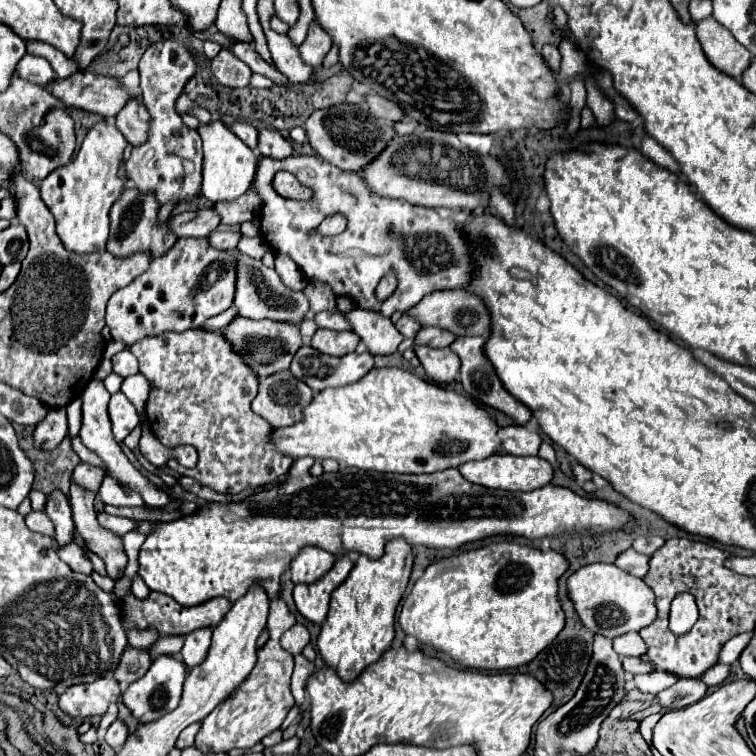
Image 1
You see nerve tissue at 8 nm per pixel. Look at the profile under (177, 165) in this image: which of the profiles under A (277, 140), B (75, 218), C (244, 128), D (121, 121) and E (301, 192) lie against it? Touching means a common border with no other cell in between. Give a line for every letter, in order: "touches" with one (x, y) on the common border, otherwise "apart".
A: apart
B: touches (124, 168)
C: apart
D: touches (145, 140)
E: apart

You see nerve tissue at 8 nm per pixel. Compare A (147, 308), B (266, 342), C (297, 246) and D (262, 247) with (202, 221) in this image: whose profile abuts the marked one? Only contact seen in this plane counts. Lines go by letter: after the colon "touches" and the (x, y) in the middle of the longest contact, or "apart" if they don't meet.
A: touches (193, 237)
B: apart
C: apart
D: apart

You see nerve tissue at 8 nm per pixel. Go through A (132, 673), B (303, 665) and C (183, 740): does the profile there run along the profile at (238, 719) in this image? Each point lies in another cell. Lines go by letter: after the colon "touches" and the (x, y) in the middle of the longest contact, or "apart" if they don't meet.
A: apart
B: touches (290, 680)
C: touches (196, 733)

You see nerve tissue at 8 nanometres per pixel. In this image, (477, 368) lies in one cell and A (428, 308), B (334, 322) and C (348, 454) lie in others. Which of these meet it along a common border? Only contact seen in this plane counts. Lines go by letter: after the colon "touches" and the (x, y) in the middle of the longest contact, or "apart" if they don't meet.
A: touches (472, 335)
B: apart
C: touches (473, 398)

